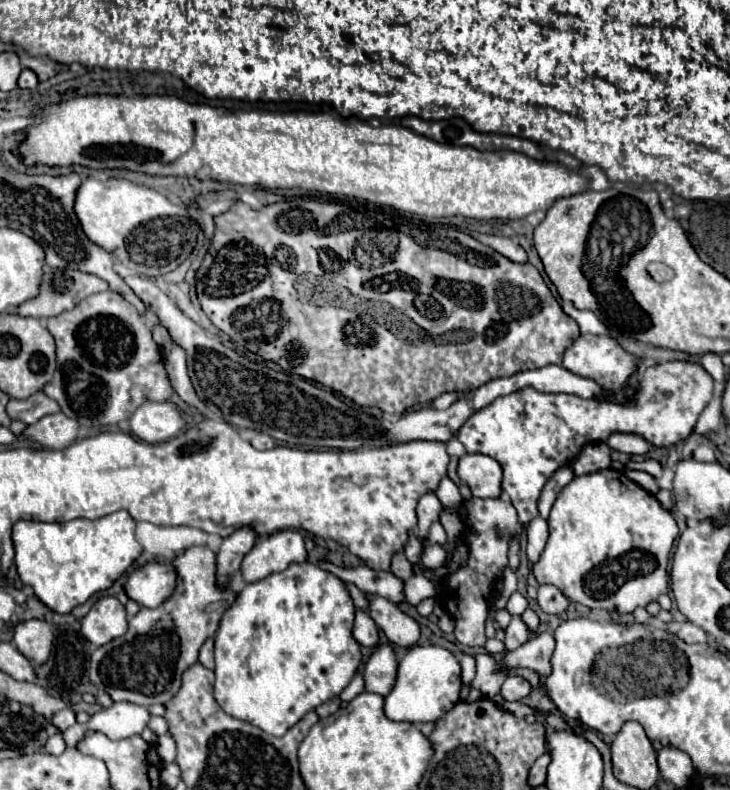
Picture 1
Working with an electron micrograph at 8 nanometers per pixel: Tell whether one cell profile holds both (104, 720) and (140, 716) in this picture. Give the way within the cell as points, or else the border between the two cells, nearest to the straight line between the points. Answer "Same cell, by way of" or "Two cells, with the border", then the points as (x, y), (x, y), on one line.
Same cell, by way of (122, 720)

